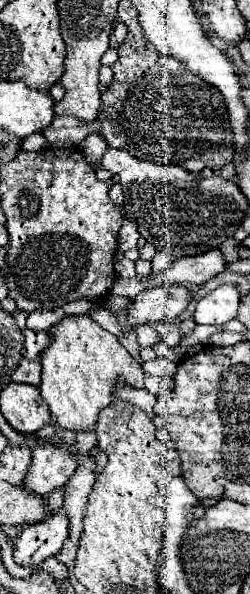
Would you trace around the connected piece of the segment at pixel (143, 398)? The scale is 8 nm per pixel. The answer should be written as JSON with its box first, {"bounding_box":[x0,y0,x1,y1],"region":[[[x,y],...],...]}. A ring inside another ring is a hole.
{"bounding_box":[114,385,156,419],"region":[[[118,385],[114,389],[114,395],[122,401],[128,401],[132,405],[136,405],[138,409],[142,409],[150,419],[156,417],[154,413],[154,403],[156,403],[156,397],[152,393],[148,393],[146,389],[134,389],[134,387],[128,387],[128,385]]]}

